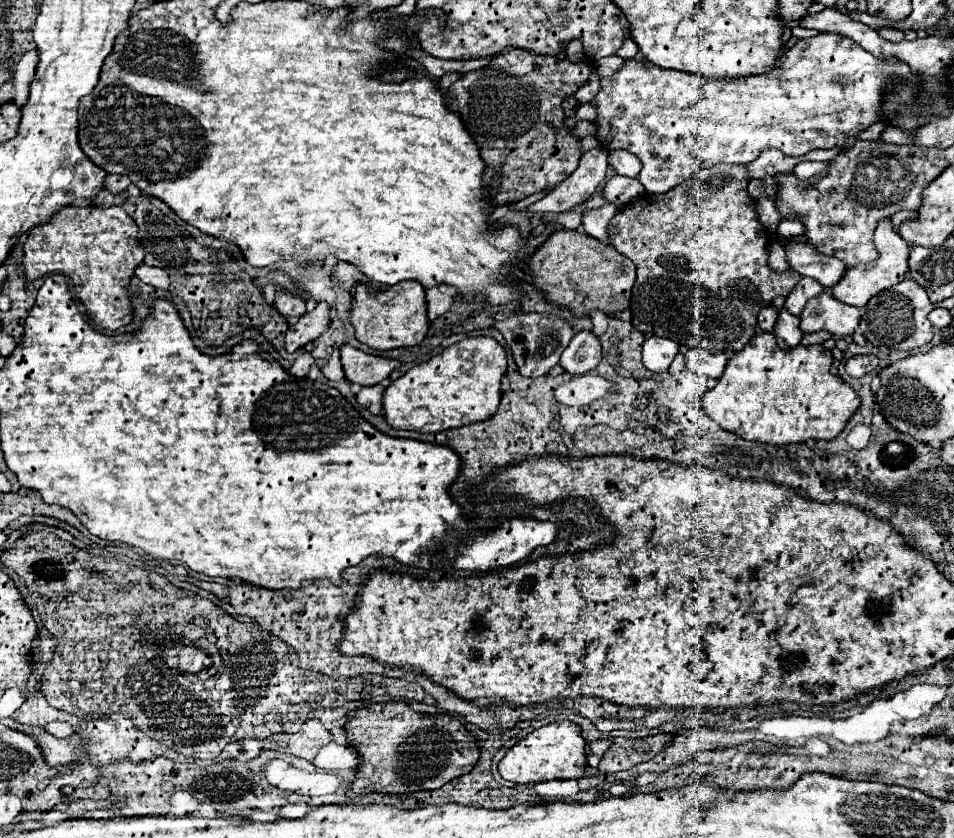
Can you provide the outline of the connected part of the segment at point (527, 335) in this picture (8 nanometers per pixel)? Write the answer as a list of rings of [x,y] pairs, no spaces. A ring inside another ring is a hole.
[[[515,314],[505,322],[497,322],[495,328],[505,336],[507,346],[515,358],[515,364],[523,376],[543,376],[553,366],[557,366],[561,352],[567,348],[575,336],[573,328],[561,320],[549,318],[545,314]]]

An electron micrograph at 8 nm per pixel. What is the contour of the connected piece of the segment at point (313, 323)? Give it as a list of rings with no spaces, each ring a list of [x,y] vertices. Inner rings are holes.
[[[317,302],[317,306],[303,314],[295,324],[289,326],[285,334],[285,350],[295,352],[303,348],[307,342],[317,340],[321,334],[325,334],[329,328],[329,304]]]

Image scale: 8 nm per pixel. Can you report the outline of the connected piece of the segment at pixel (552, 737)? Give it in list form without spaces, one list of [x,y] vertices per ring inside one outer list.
[[[569,720],[551,722],[537,728],[517,746],[507,750],[507,756],[499,764],[499,774],[513,784],[537,784],[547,780],[579,780],[587,770],[587,754],[581,728]]]

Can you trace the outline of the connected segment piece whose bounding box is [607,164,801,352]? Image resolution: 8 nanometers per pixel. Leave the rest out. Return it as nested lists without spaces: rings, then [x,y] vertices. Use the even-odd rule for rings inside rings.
[[[721,164],[721,174],[735,176],[727,186],[713,192],[709,202],[697,204],[687,198],[689,182],[667,194],[641,196],[623,206],[611,220],[607,234],[611,246],[631,258],[637,268],[633,286],[631,314],[633,326],[645,336],[663,336],[689,348],[707,348],[719,352],[739,352],[757,332],[757,314],[769,306],[775,296],[789,296],[801,276],[793,270],[775,272],[769,268],[769,232],[759,222],[755,202],[747,194],[749,172],[743,164]]]

